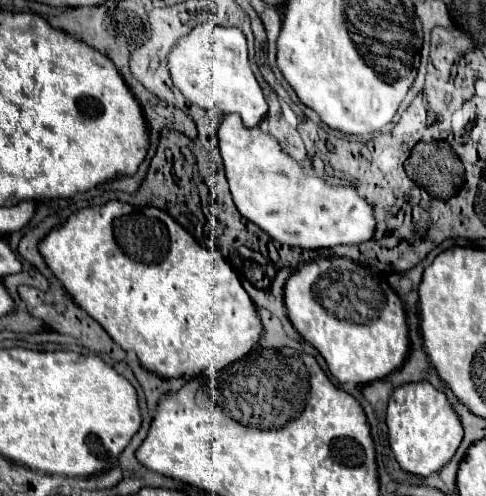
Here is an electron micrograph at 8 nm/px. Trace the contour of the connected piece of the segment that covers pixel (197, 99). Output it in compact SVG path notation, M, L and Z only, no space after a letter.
M212 23L196 25L170 51L168 69L174 85L186 99L208 111L236 113L242 117L244 127L256 127L268 111L262 89L250 69L246 37L236 27L220 27Z

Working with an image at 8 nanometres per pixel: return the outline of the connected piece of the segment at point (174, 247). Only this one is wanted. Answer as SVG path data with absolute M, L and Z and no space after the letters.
M108 201L100 207L88 207L88 209L80 209L74 215L70 215L64 223L60 223L58 227L54 227L44 241L40 241L38 245L40 255L44 257L46 265L50 267L50 271L56 275L56 279L60 279L60 283L64 285L66 293L74 299L74 303L86 311L94 321L98 321L102 325L102 329L114 339L116 345L120 345L124 351L134 351L138 355L138 361L142 363L144 369L160 375L160 377L192 377L198 375L200 371L220 371L222 367L226 367L228 363L242 359L260 339L262 335L262 323L258 319L258 313L254 309L252 299L248 299L248 293L244 291L238 275L232 271L232 267L224 261L224 257L214 251L214 249L206 249L202 245L198 245L192 235L188 231L184 231L166 211L156 209L156 207L136 207L136 205L128 205L122 201Z

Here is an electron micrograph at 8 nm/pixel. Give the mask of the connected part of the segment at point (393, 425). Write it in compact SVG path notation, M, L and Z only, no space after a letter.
M428 381L406 383L394 391L386 409L386 425L390 449L398 465L404 471L422 477L440 471L454 457L464 435L460 419L450 407L446 395L434 389Z

